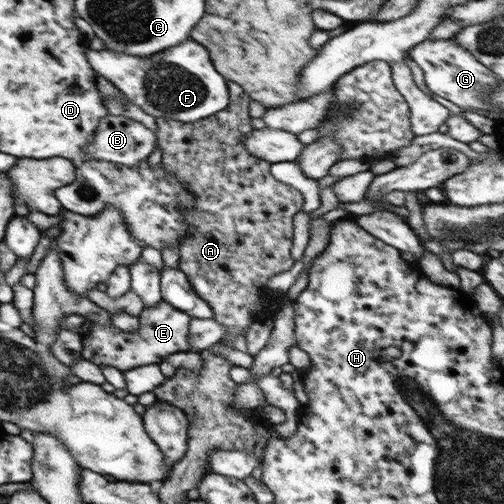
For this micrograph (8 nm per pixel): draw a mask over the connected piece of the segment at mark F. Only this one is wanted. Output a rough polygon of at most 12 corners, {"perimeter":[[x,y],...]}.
{"perimeter":[[188,39],[147,57],[90,47],[96,72],[156,118],[224,110],[227,80]]}

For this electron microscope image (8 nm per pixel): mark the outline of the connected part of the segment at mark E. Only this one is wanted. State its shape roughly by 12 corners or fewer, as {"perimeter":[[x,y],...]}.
{"perimeter":[[168,301],[136,332],[92,323],[82,357],[122,372],[191,350],[191,316]]}

